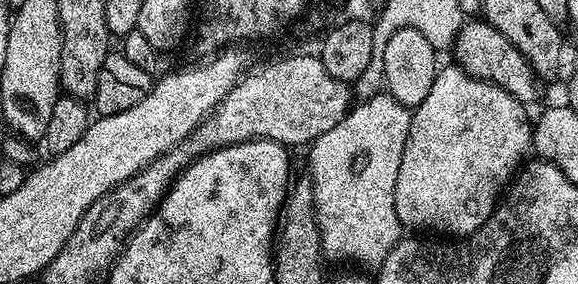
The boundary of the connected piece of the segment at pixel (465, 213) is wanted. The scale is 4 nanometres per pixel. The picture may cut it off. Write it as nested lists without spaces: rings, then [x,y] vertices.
[[[451,66],[451,68],[439,67],[435,74],[428,96],[413,109],[408,130],[408,142],[404,146],[404,158],[400,158],[400,174],[396,174],[396,214],[400,222],[407,229],[427,228],[430,234],[445,234],[450,238],[465,238],[471,236],[484,222],[493,216],[494,209],[503,195],[504,189],[511,183],[516,169],[519,167],[518,159],[532,148],[532,120],[526,117],[527,109],[512,94],[500,90],[495,84],[489,84],[483,80],[477,80],[468,75],[464,69]]]

